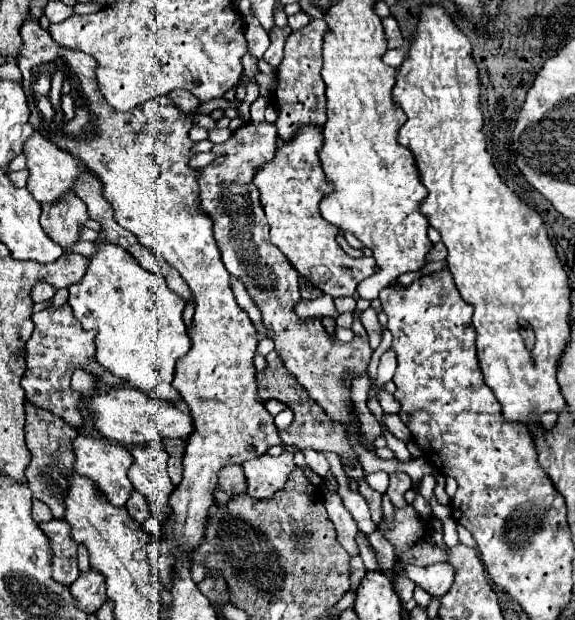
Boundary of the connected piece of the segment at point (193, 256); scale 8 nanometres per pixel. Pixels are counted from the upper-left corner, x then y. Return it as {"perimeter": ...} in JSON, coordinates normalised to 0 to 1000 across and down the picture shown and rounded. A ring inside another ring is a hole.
{"perimeter":[[[47,26],[37,42],[37,61],[40,74],[30,106],[40,123],[37,135],[54,174],[57,206],[162,274],[179,297],[179,319],[197,332],[203,361],[231,374],[242,394],[297,426],[336,471],[339,506],[336,526],[325,532],[332,565],[308,584],[301,623],[332,661],[339,697],[329,703],[322,723],[318,774],[294,803],[301,832],[283,848],[290,871],[280,871],[290,887],[277,887],[280,894],[270,903],[270,926],[280,942],[277,961],[283,974],[294,974],[301,903],[315,906],[315,894],[304,884],[318,874],[336,884],[350,877],[363,816],[374,810],[370,787],[377,784],[381,758],[398,748],[423,748],[457,735],[471,719],[489,716],[475,671],[447,645],[440,574],[447,568],[450,535],[409,487],[398,465],[398,439],[391,435],[384,406],[370,387],[367,355],[343,339],[343,274],[332,274],[325,265],[336,255],[336,229],[329,223],[336,203],[332,190],[290,158],[256,161],[242,174],[231,174],[231,181],[207,181],[190,171],[172,148],[162,119],[165,100],[151,87],[113,81],[96,71],[85,52],[54,26]],[[113,116],[134,132],[134,145],[144,152],[151,177],[165,197],[162,210],[144,219],[123,216],[113,206],[117,194],[103,171]]]}

